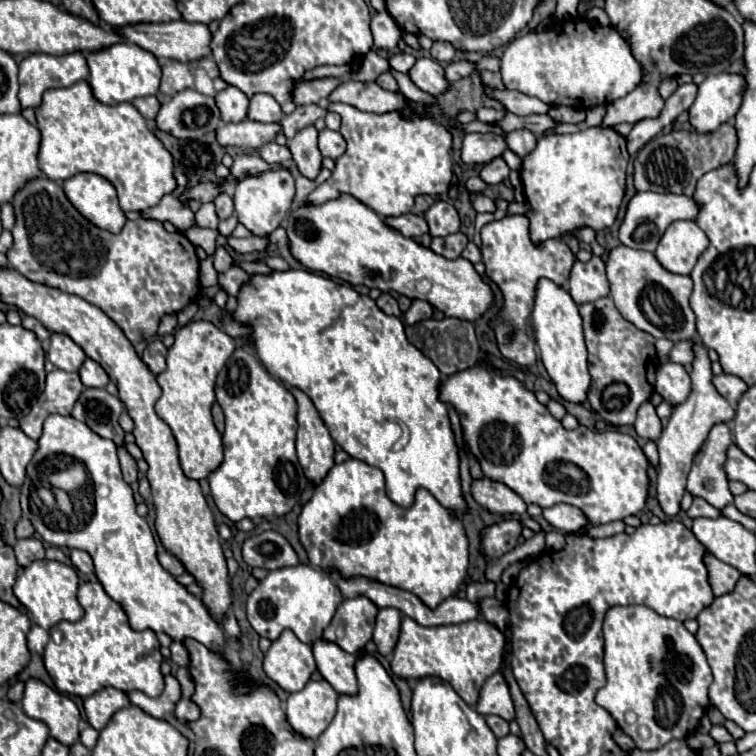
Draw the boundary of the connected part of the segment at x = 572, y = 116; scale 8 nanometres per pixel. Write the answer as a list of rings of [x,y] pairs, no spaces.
[[[552,106],[550,112],[548,112],[556,122],[572,122],[572,124],[578,124],[584,120],[584,112],[582,110],[576,110],[576,108],[568,108],[568,106]]]

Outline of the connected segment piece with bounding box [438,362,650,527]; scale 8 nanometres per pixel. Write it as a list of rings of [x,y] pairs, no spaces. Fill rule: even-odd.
[[[476,362],[472,368],[466,368],[464,372],[442,378],[438,398],[458,412],[464,442],[480,462],[484,476],[506,484],[526,504],[550,508],[554,504],[566,502],[578,506],[588,518],[588,527],[622,520],[626,516],[638,514],[646,506],[650,488],[650,462],[630,434],[622,434],[616,430],[592,432],[586,426],[564,430],[562,424],[548,412],[548,408],[536,400],[534,392],[528,390],[520,380],[488,372],[486,368],[482,368],[480,362]]]

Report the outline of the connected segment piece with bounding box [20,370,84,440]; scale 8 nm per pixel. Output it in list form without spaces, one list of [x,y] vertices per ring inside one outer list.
[[[52,370],[46,376],[46,388],[40,400],[34,404],[32,412],[20,420],[20,428],[32,440],[38,440],[42,434],[42,424],[48,414],[64,414],[68,416],[80,396],[84,386],[80,384],[80,376],[76,372]]]

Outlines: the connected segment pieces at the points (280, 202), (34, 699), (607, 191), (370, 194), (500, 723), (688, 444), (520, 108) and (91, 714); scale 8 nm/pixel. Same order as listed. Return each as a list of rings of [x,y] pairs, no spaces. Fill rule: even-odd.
[[[280,166],[276,170],[264,170],[256,174],[248,174],[236,184],[234,192],[234,206],[236,206],[236,216],[238,220],[256,236],[268,236],[274,232],[286,212],[290,210],[294,198],[294,176],[288,170],[288,166]]]
[[[28,680],[22,708],[30,718],[42,720],[50,728],[50,736],[64,746],[72,746],[80,738],[80,710],[66,696],[54,692],[40,680]]]
[[[586,128],[576,134],[546,134],[538,138],[534,152],[530,152],[522,160],[520,178],[524,184],[524,192],[528,202],[532,204],[532,212],[526,216],[530,218],[530,230],[534,242],[544,242],[548,238],[560,238],[564,232],[572,232],[580,226],[590,226],[594,230],[602,230],[614,224],[618,208],[624,198],[624,184],[626,184],[626,166],[628,166],[628,152],[626,140],[614,128]]]
[[[328,104],[328,108],[342,116],[340,134],[346,140],[346,152],[336,160],[332,176],[310,192],[304,204],[324,204],[340,194],[350,194],[380,218],[386,218],[410,212],[418,194],[440,196],[448,192],[452,180],[452,134],[432,114],[420,118],[412,108],[368,114],[350,104]]]
[[[488,716],[486,722],[488,722],[488,726],[490,726],[490,730],[494,732],[496,738],[502,738],[502,736],[506,736],[510,732],[508,722],[504,718],[500,718],[500,716]]]
[[[694,342],[692,346],[694,352],[694,362],[692,362],[692,392],[688,394],[688,400],[684,400],[684,404],[678,404],[674,414],[670,416],[666,428],[662,430],[662,436],[658,438],[658,452],[660,452],[660,466],[658,466],[658,500],[662,510],[668,516],[674,516],[680,512],[680,500],[686,488],[686,476],[690,472],[692,466],[692,458],[694,454],[702,448],[708,432],[716,426],[716,424],[728,424],[734,418],[734,408],[728,404],[728,400],[724,400],[714,384],[712,384],[712,362],[708,358],[708,350],[704,348],[704,344]]]
[[[486,88],[486,92],[500,100],[504,104],[504,108],[512,114],[518,114],[518,116],[528,116],[528,114],[546,114],[548,112],[548,104],[544,104],[542,100],[538,98],[530,98],[522,92],[512,92],[512,90],[492,90],[492,88]]]
[[[104,688],[84,700],[84,710],[94,730],[102,730],[108,724],[108,720],[114,716],[114,712],[126,706],[130,706],[128,694],[116,688]]]

